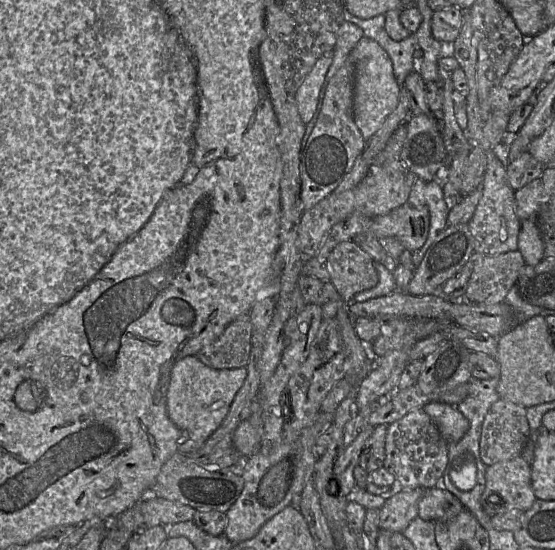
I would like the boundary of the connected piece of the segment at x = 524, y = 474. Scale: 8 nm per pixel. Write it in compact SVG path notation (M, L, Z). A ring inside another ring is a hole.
M521 456L501 461L486 468L486 486L481 497L484 512L490 517L517 508L523 512L529 510L537 500L531 483L532 468Z

